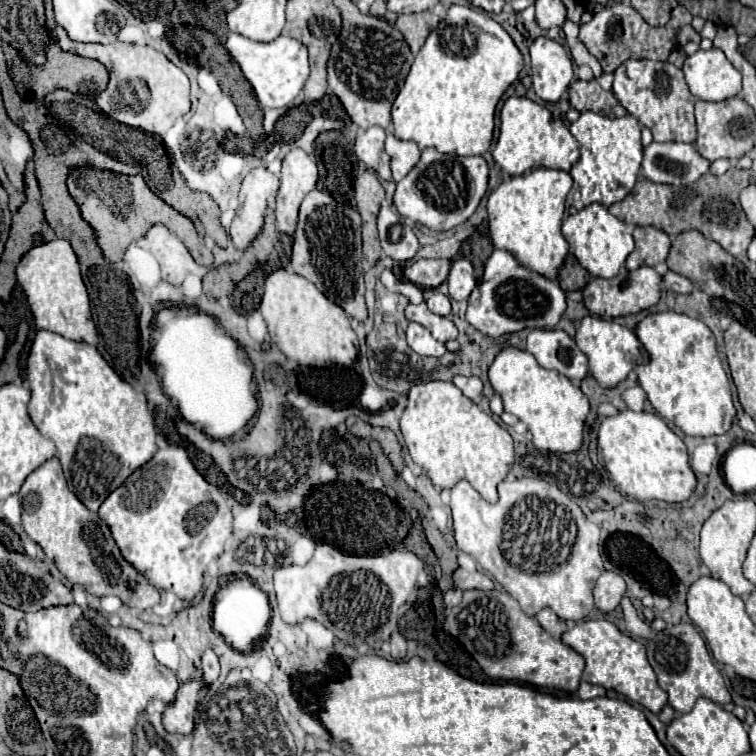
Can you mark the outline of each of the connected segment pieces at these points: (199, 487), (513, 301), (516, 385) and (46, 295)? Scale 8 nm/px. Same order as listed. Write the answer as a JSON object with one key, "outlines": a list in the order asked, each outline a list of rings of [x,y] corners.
{"outlines":[[[[166,446],[166,448],[160,448],[160,450],[154,454],[154,458],[152,458],[148,464],[144,464],[142,468],[138,468],[134,474],[130,474],[128,480],[126,480],[120,488],[116,488],[116,490],[104,500],[104,504],[102,504],[100,510],[98,510],[98,516],[108,524],[110,532],[112,532],[112,538],[114,538],[114,542],[118,544],[118,548],[120,548],[122,556],[126,558],[126,562],[130,562],[130,564],[132,564],[132,566],[134,566],[134,568],[136,568],[136,570],[138,570],[138,572],[140,572],[154,588],[174,592],[178,598],[182,598],[182,600],[186,600],[186,602],[194,600],[194,596],[200,592],[202,582],[204,582],[204,570],[208,568],[208,564],[210,564],[212,560],[216,560],[216,558],[224,552],[224,542],[228,540],[228,536],[230,536],[230,532],[232,532],[232,513],[233,536],[236,538],[236,534],[234,534],[234,526],[236,526],[234,507],[232,512],[230,512],[230,508],[228,508],[228,504],[226,504],[226,496],[224,496],[216,486],[208,484],[208,482],[198,474],[198,470],[192,466],[192,462],[190,462],[186,450],[180,448],[180,446]]],[[[494,250],[486,262],[480,286],[474,288],[468,298],[466,322],[490,338],[500,338],[504,334],[512,334],[512,332],[518,332],[524,328],[530,328],[530,330],[532,328],[554,328],[558,324],[558,320],[562,318],[564,310],[566,310],[566,296],[564,296],[562,288],[558,286],[558,282],[548,280],[544,276],[536,276],[528,268],[520,266],[518,260],[510,252]]],[[[504,348],[488,370],[492,388],[502,396],[503,423],[516,432],[532,434],[532,444],[546,452],[576,452],[582,446],[584,422],[588,416],[588,398],[566,376],[538,366],[536,358],[518,348]]],[[[56,238],[52,242],[40,244],[24,254],[16,268],[18,284],[24,288],[28,304],[32,308],[36,328],[60,334],[68,340],[98,344],[98,332],[90,314],[90,298],[82,282],[78,258],[70,242]]]]}

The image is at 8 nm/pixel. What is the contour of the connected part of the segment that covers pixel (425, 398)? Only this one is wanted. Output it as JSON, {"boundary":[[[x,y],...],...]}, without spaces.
{"boundary":[[[440,380],[412,386],[400,428],[414,464],[422,464],[434,486],[444,490],[454,488],[460,480],[468,480],[486,502],[498,502],[496,486],[514,464],[514,442],[512,436],[494,422],[490,414],[478,410],[460,388]]]}

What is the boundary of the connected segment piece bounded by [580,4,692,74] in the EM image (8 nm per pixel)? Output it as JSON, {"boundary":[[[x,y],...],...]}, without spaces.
{"boundary":[[[612,4],[596,12],[588,24],[580,26],[580,42],[588,48],[592,56],[596,56],[596,60],[602,64],[604,74],[612,74],[622,62],[630,58],[648,58],[648,60],[666,62],[670,52],[676,48],[676,42],[674,42],[676,32],[690,22],[692,22],[692,14],[684,6],[676,6],[666,26],[652,28],[650,24],[644,22],[644,18],[632,6]]]}

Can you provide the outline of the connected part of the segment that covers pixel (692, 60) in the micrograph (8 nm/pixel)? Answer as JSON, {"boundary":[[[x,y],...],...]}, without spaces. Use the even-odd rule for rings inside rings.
{"boundary":[[[698,50],[684,62],[684,76],[690,92],[698,100],[720,102],[738,96],[742,90],[742,76],[730,64],[722,50]]]}

